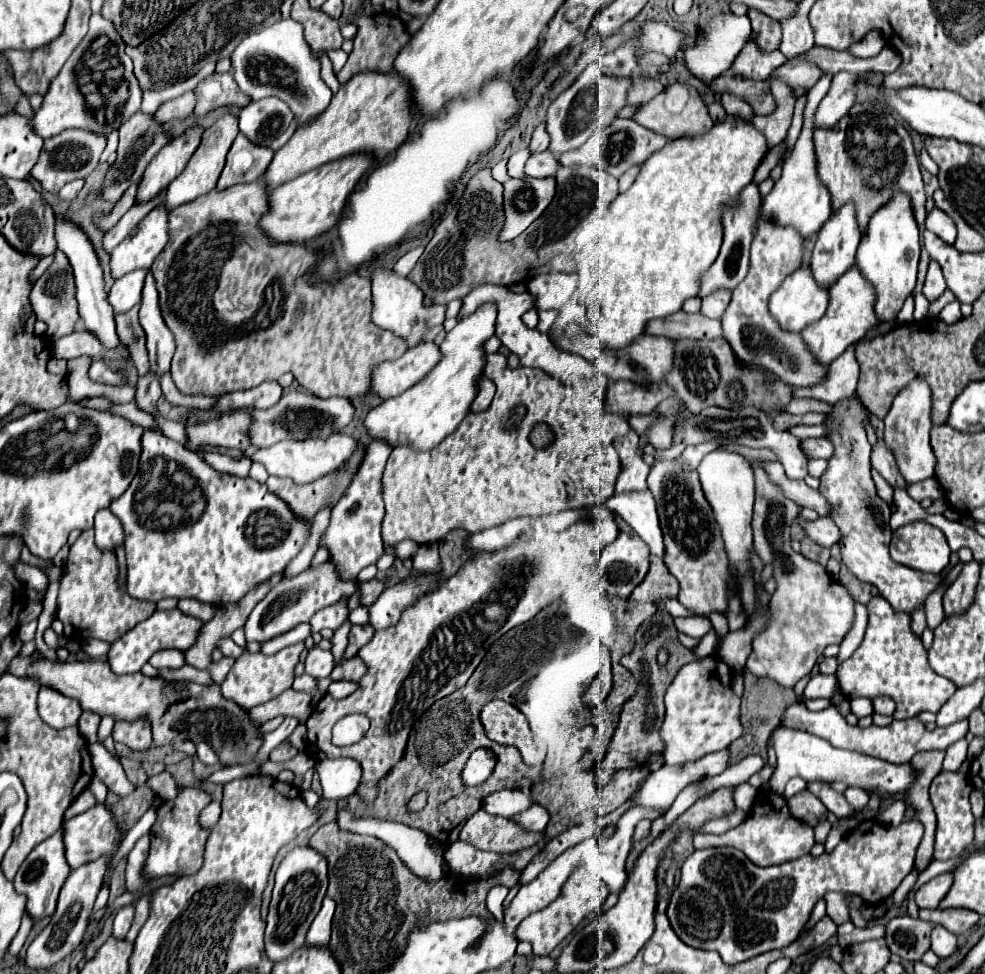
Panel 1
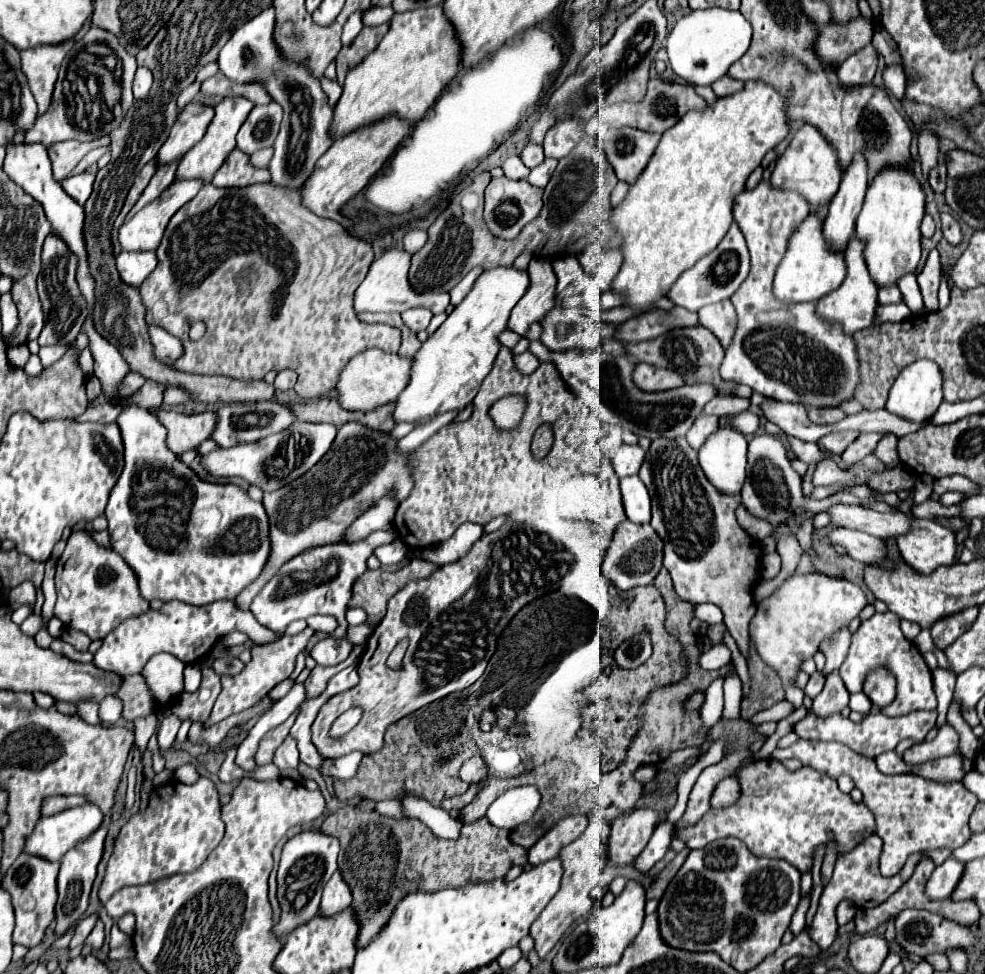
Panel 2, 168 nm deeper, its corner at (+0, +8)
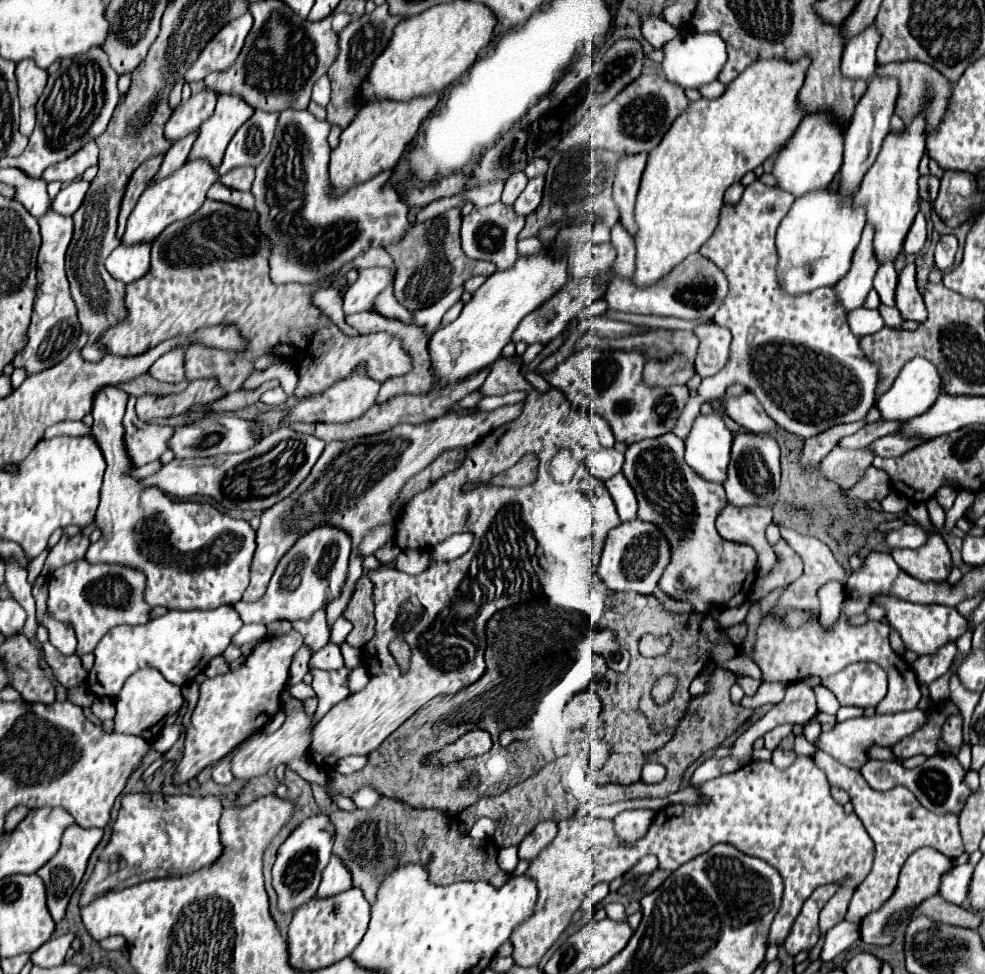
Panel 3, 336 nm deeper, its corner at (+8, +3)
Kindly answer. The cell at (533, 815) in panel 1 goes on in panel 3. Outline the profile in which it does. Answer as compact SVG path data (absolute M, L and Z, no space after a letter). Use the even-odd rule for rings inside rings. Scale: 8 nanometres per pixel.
M479 817L473 827L469 829L469 835L473 839L483 839L483 837L491 837L493 835L493 829L497 829L499 821L493 821L493 819L485 819L485 817Z

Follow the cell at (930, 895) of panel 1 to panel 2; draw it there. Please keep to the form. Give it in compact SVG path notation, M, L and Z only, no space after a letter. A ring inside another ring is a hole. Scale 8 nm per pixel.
M947 858L943 864L939 864L931 878L925 884L925 894L931 900L945 900L949 898L949 894L953 892L953 888L957 886L961 872L963 872L963 862L955 860L955 858Z

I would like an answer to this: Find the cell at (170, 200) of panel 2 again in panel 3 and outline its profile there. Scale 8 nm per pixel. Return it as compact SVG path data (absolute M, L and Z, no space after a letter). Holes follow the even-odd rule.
M207 159L187 161L181 169L177 169L173 175L159 179L155 185L149 185L143 195L139 197L133 213L127 221L123 243L137 243L137 241L153 241L167 225L191 217L205 201L207 191L217 181L217 169Z

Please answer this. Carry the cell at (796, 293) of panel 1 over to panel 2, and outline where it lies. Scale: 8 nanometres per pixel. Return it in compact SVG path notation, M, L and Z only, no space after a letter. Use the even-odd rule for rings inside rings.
M811 214L799 224L793 238L789 240L789 250L785 258L781 260L781 266L777 268L777 274L775 274L773 294L777 300L785 304L815 302L821 296L827 296L829 292L833 292L843 278L845 278L843 254L827 248L823 240L823 222Z

